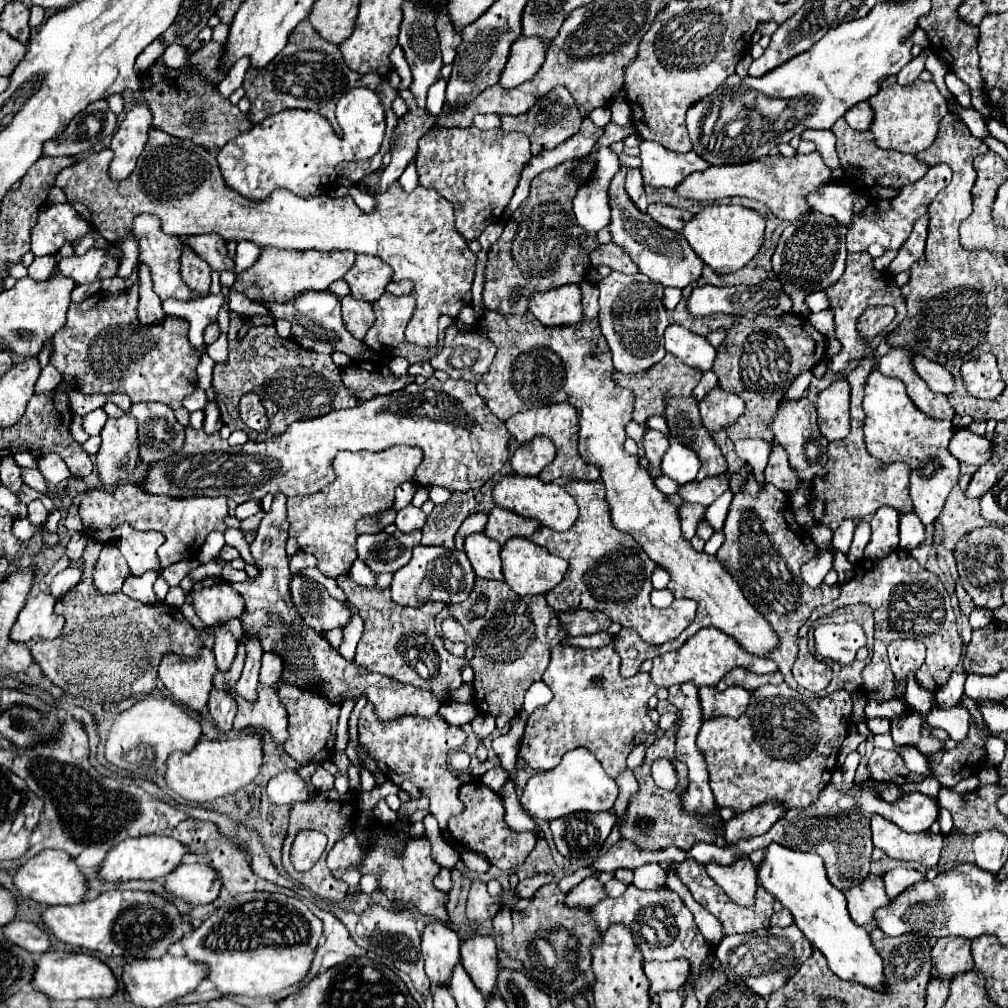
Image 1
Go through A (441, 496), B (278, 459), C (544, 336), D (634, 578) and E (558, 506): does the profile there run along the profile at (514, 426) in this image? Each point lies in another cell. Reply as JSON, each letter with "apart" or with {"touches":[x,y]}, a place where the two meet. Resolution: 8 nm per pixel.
{"A":"apart","B":{"touches":[507,429]},"C":{"touches":[578,431]},"D":{"touches":[583,480]},"E":{"touches":[543,480]}}

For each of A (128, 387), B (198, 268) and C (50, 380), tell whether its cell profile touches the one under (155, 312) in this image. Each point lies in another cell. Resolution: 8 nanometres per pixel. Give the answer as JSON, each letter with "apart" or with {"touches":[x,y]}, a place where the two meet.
{"A":{"touches":[137,308]},"B":"apart","C":"apart"}

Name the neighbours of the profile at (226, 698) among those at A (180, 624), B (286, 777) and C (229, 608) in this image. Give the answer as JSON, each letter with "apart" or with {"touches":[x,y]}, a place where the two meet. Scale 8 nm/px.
{"A":"apart","B":"apart","C":"apart"}

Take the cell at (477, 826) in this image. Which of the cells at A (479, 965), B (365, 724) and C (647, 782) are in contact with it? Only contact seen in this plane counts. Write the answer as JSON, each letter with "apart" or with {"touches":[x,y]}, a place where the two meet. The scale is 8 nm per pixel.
{"A":"apart","B":{"touches":[461,812]},"C":"apart"}

